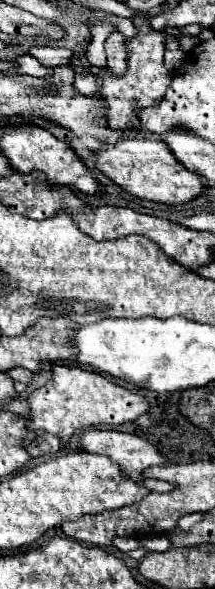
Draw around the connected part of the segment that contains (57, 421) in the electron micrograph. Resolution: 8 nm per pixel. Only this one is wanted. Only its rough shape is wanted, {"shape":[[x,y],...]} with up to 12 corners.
{"shape":[[55,366],[29,394],[27,430],[133,422],[147,398],[97,372]]}

